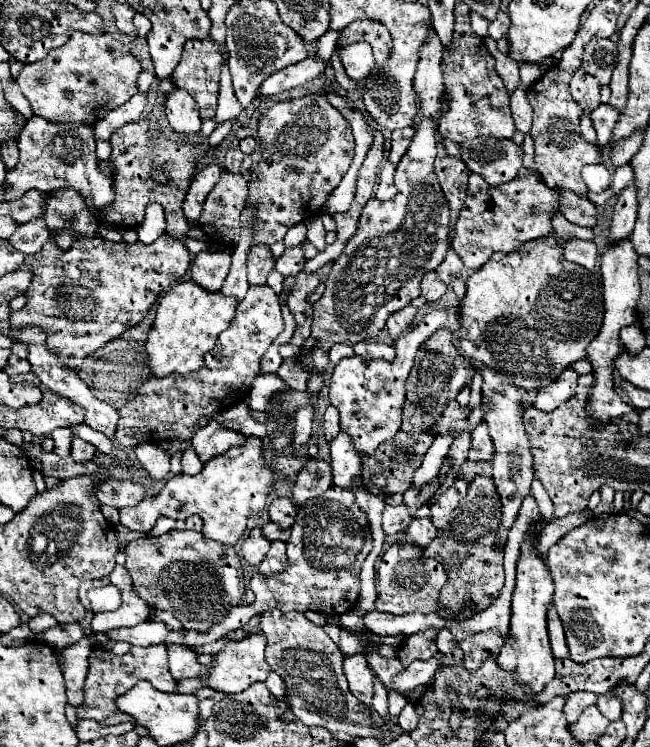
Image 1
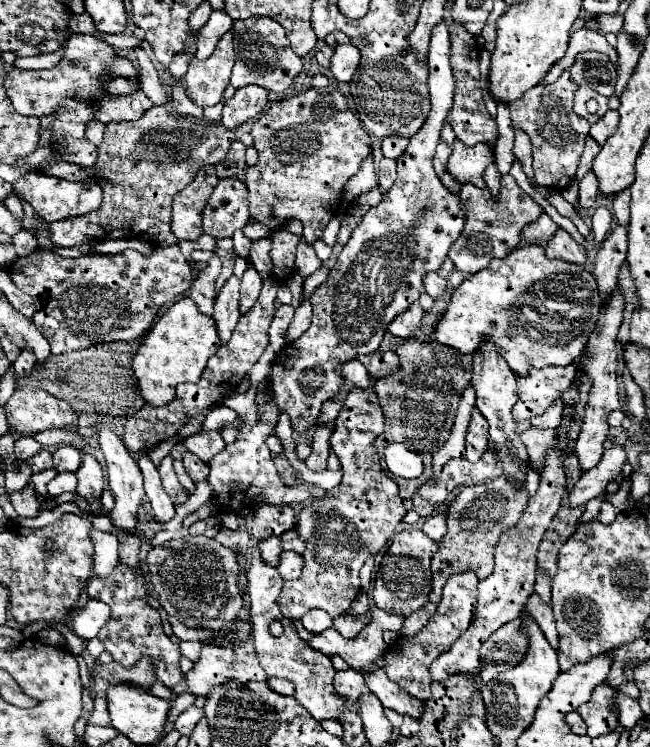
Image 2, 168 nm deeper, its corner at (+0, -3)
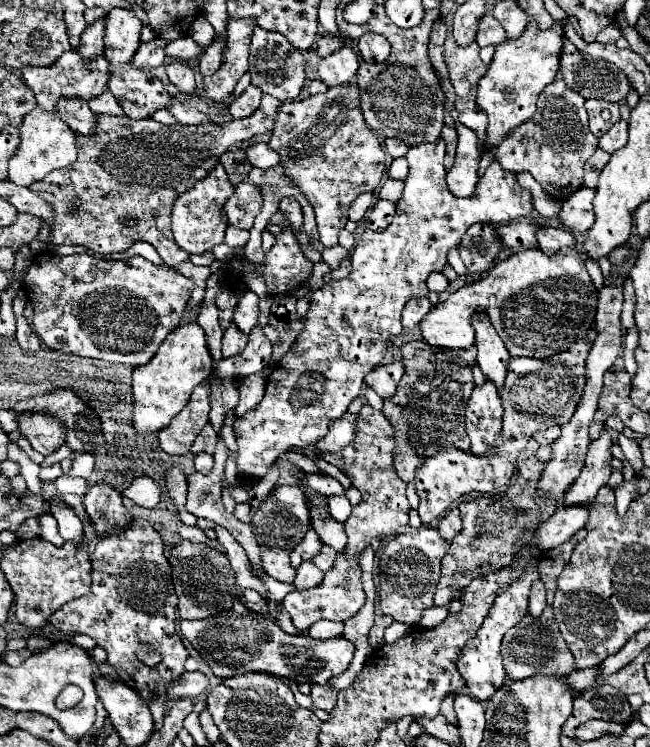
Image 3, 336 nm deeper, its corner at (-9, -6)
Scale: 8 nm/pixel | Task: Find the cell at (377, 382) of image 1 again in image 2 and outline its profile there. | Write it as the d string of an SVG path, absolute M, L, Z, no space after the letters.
M354 387L348 393L348 397L344 399L344 407L336 419L336 429L330 437L330 447L332 447L334 455L340 459L340 465L344 471L342 485L328 491L324 499L308 503L302 509L302 513L298 515L296 531L306 541L304 569L302 569L300 579L286 581L282 587L278 603L280 603L284 617L300 619L304 613L308 613L312 609L324 609L332 617L342 615L350 607L350 603L356 599L356 595L360 593L360 577L358 577L360 567L364 565L364 561L368 557L378 555L378 551L388 543L388 539L396 531L398 523L402 523L406 509L402 505L402 499L398 497L398 485L380 467L380 457L374 447L374 441L382 433L382 429L384 429L384 415L382 415L382 407L378 403L376 393L372 389L364 391L364 389Z

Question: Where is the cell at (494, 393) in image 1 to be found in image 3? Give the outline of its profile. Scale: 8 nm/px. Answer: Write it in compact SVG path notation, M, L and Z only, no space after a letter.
M481 312L473 318L475 328L475 346L477 346L477 364L487 380L491 380L497 390L503 390L505 376L507 376L507 364L509 364L509 352L495 332L489 318Z

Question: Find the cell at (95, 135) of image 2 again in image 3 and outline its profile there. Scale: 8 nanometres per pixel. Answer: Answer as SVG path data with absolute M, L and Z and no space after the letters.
M61 100L61 118L65 118L75 132L87 136L93 134L95 114L85 100Z

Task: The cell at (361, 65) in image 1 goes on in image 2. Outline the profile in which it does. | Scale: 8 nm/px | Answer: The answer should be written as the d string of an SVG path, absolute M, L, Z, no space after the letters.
M346 43L346 45L340 45L334 49L334 55L330 59L330 73L336 81L342 81L342 83L348 83L356 71L360 63L360 53L354 45Z

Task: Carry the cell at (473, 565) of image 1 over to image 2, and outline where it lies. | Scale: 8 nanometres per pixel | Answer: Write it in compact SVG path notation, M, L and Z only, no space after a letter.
M500 475L480 485L464 487L448 505L448 533L442 537L438 551L432 557L432 591L430 601L440 601L446 579L454 573L472 571L478 579L484 579L494 569L494 549L500 535L514 527L526 509L528 491L524 487L512 489L508 477Z

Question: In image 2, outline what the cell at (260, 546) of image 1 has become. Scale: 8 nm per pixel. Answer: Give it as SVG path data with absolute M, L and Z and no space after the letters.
M270 537L266 541L260 541L260 553L262 553L262 559L276 567L280 563L280 553L282 553L282 545L280 545L280 537Z

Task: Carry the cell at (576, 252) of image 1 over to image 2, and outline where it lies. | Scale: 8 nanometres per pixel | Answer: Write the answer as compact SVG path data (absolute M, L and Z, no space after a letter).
M558 229L554 233L554 237L546 243L546 255L550 259L564 259L564 261L576 263L576 265L586 263L584 249L564 229Z

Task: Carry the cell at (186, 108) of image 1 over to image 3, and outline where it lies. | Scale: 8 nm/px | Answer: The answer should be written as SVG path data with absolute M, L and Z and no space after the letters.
M185 62L169 64L167 66L167 76L183 94L193 94L195 92L195 76L193 76L193 70Z

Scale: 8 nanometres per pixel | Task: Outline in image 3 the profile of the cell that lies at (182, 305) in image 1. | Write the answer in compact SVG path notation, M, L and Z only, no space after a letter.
M189 322L185 326L175 328L163 340L157 354L145 366L139 366L133 370L135 428L145 434L157 432L161 426L165 428L177 416L177 412L185 408L193 388L209 378L211 368L213 368L213 358L211 358L203 328L197 322Z

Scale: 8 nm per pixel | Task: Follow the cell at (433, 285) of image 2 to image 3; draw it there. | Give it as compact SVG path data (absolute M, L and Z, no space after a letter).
M431 272L431 274L429 274L427 288L429 288L431 292L441 294L441 292L445 292L445 290L447 290L447 286L449 286L449 280L447 280L441 272Z

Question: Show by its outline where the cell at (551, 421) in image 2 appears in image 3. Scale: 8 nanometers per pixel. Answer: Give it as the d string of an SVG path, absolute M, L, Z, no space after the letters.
M551 426L549 430L545 430L543 434L539 434L539 432L535 432L533 434L533 438L539 442L539 444L551 444L553 440L557 440L557 436L561 434L561 428L559 426Z

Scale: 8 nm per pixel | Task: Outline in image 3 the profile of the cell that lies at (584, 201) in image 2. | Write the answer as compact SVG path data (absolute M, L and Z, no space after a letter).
M583 186L563 202L559 218L571 232L585 232L595 224L593 198L595 198L595 190Z

